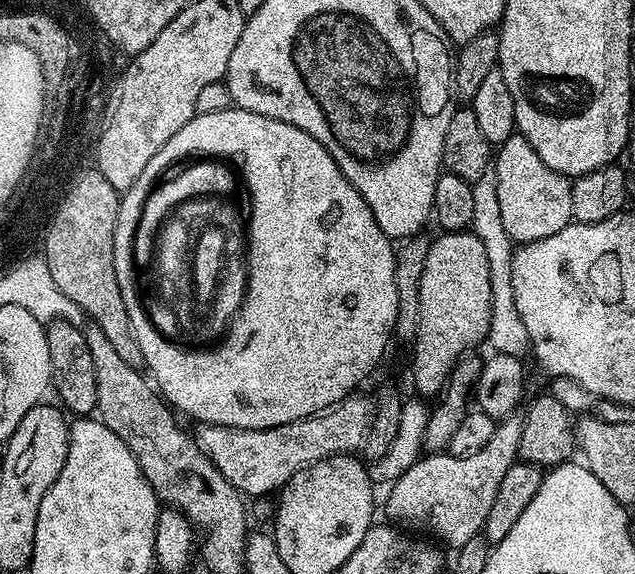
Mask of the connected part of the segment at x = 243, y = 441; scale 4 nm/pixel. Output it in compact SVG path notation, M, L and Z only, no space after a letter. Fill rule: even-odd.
M356 391L351 396L336 401L328 409L305 419L297 419L293 423L285 423L281 427L238 429L200 424L197 440L203 453L215 464L217 471L229 479L233 488L248 498L263 499L271 495L267 493L274 494L282 490L291 476L313 463L362 450L375 415L375 405L372 398L370 401L361 394L362 392Z

